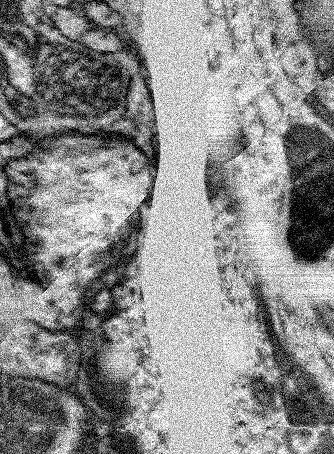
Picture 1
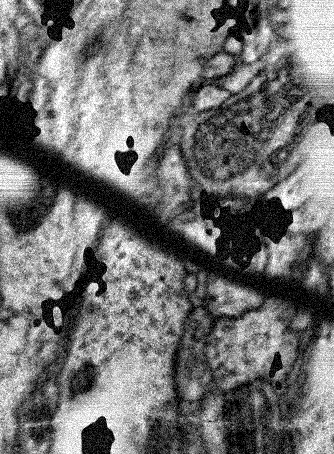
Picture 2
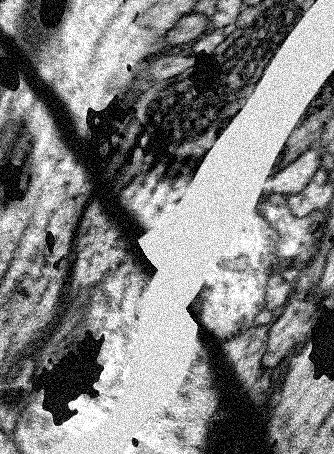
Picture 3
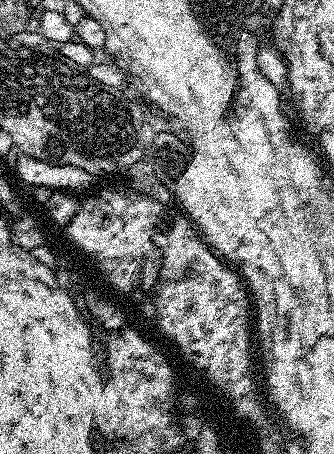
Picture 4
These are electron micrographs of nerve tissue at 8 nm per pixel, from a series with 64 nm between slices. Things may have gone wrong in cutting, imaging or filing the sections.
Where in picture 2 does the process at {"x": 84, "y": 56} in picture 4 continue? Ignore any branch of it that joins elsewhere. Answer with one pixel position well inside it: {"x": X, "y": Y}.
{"x": 236, "y": 83}

